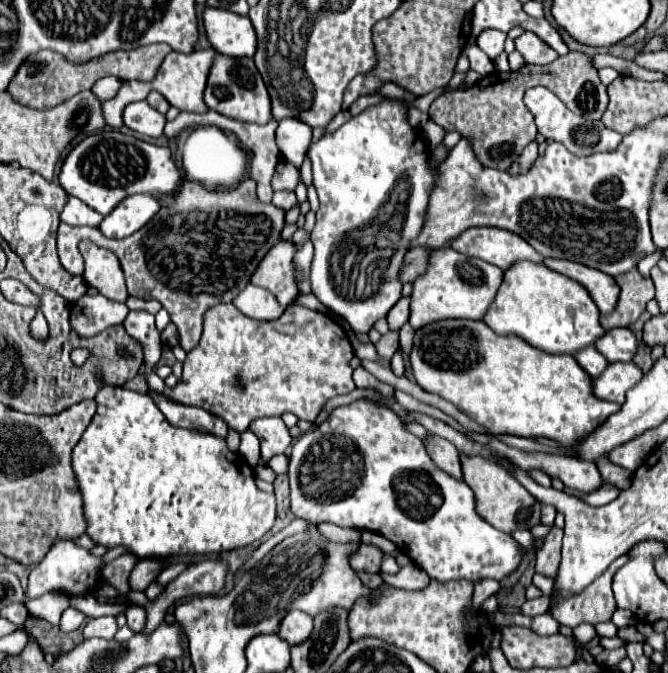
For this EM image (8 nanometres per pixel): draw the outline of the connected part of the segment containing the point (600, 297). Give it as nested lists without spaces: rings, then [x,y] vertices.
[[[544,259],[544,265],[552,271],[558,271],[558,273],[578,281],[582,287],[586,287],[592,301],[598,305],[600,313],[608,313],[608,311],[612,311],[612,307],[616,307],[620,287],[616,287],[614,277],[604,275],[602,271],[584,267],[580,263],[566,261],[566,259]]]

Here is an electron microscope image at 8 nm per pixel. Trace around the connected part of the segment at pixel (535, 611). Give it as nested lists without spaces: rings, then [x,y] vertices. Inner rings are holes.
[[[538,597],[538,599],[532,599],[532,601],[526,601],[522,605],[522,613],[524,615],[530,615],[530,617],[536,617],[536,615],[542,615],[550,609],[550,597]]]

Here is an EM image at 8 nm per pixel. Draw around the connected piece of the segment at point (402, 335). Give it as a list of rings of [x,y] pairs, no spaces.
[[[409,323],[402,326],[399,333],[399,342],[405,352],[410,356],[412,351],[412,343],[415,335],[415,330]]]

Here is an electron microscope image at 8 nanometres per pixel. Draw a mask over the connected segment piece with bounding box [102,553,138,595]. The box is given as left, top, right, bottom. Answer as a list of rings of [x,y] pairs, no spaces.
[[[126,553],[114,561],[110,561],[104,571],[102,571],[102,577],[106,583],[110,583],[112,587],[118,589],[120,595],[128,593],[130,591],[130,585],[128,585],[128,577],[134,569],[134,565],[138,563],[138,557],[134,553]]]

